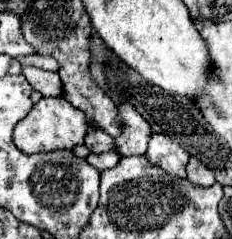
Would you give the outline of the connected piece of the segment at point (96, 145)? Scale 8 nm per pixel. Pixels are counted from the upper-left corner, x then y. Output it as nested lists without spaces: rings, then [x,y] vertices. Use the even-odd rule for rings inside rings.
[[[89,127],[84,144],[92,153],[115,151],[115,140],[100,128]]]

